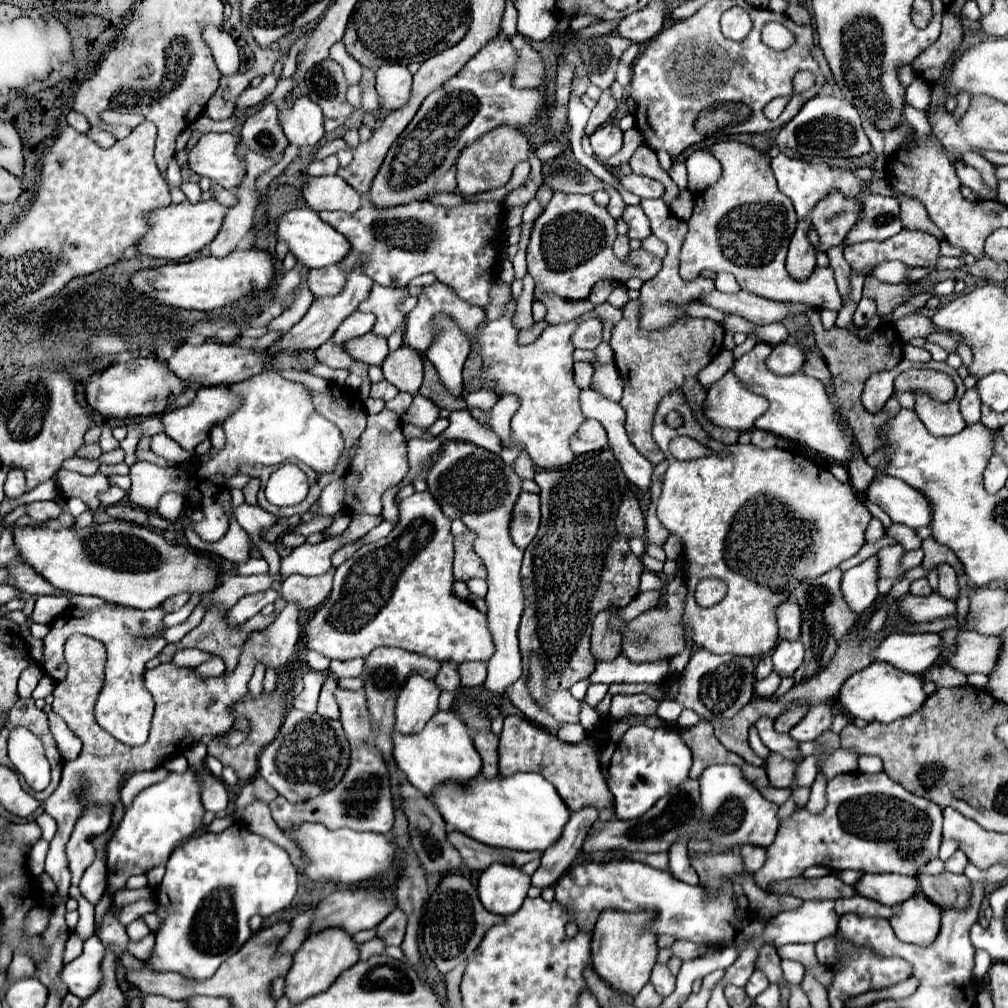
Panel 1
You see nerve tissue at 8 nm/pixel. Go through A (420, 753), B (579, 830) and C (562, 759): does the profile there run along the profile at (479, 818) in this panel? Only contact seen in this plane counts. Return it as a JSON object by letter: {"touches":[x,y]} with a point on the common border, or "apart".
{"A":{"touches":[455,782]},"B":{"touches":[560,835]},"C":{"touches":[546,780]}}

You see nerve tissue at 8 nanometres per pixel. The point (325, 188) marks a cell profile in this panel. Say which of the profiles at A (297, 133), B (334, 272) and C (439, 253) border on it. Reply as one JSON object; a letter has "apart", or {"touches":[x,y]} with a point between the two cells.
{"A":"apart","B":"apart","C":{"touches":[343,211]}}

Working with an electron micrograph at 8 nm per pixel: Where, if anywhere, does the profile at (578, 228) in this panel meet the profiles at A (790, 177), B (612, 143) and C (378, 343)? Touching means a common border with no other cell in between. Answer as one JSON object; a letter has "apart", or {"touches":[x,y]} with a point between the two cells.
{"A":"apart","B":"apart","C":"apart"}

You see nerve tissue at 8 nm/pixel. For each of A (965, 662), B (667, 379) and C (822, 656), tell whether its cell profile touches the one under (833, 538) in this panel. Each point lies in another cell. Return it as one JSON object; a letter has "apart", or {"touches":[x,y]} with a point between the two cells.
{"A":"apart","B":{"touches":[655,412]},"C":{"touches":[812,578]}}

